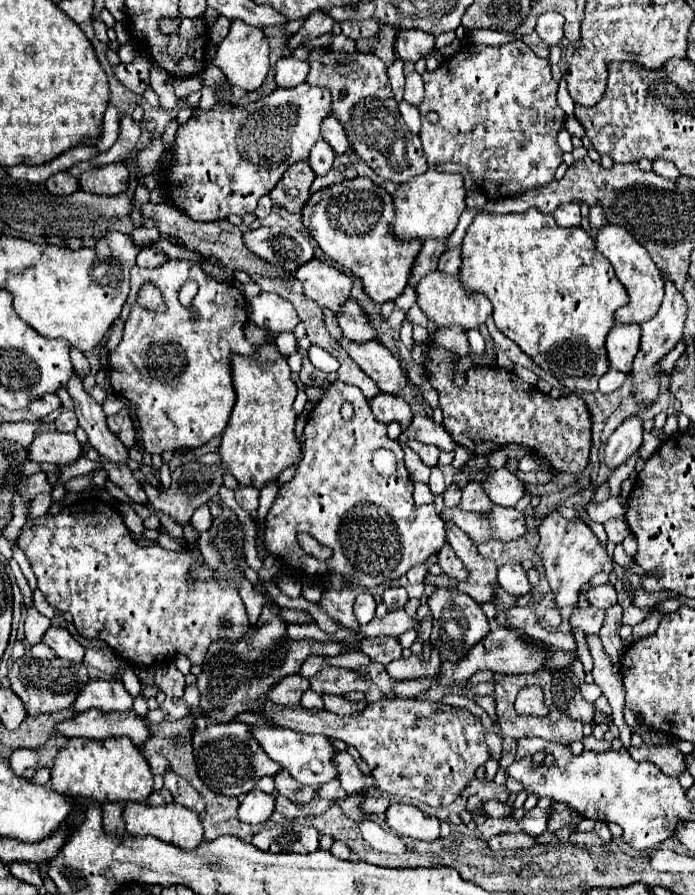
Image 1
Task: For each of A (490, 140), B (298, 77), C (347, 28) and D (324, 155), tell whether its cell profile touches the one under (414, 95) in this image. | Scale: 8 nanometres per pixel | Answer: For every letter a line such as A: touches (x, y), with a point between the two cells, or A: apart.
A: touches (424, 90)
B: apart
C: apart
D: apart

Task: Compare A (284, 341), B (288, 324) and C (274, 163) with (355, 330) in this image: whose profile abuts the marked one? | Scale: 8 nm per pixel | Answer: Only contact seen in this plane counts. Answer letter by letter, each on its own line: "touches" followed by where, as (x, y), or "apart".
A: apart
B: apart
C: apart

